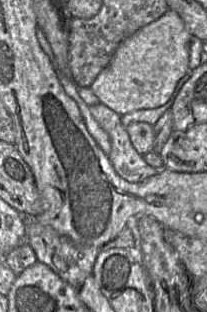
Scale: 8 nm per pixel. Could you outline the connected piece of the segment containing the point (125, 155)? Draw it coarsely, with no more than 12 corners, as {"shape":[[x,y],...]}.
{"shape":[[102,103],[89,106],[111,140],[116,173],[140,183],[159,170],[133,147],[121,116]]}

